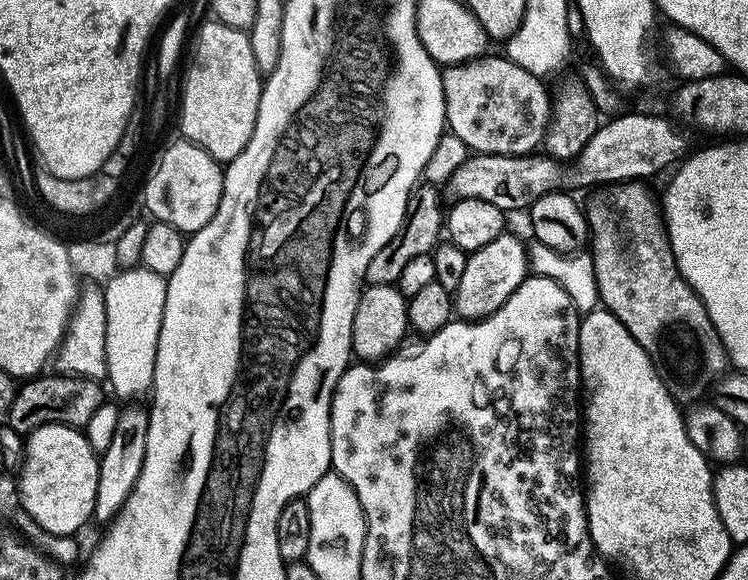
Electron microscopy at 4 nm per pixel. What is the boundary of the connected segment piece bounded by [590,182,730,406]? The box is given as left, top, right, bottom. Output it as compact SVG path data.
M621 182L613 185L609 189L610 194L606 200L610 204L616 204L616 214L626 223L625 232L630 236L636 236L636 241L632 246L638 250L640 260L634 266L628 260L624 260L623 248L618 246L615 238L603 227L604 222L600 218L592 218L590 222L590 251L592 261L596 267L596 281L600 287L600 304L613 312L622 322L633 338L646 350L650 362L658 370L658 374L663 378L668 386L668 392L676 403L681 406L696 406L708 392L708 387L730 368L728 351L724 349L722 338L710 322L710 314L706 306L698 298L695 290L680 277L680 272L676 269L675 261L669 249L662 243L662 236L652 232L648 225L648 200L639 192L639 187L628 182Z

